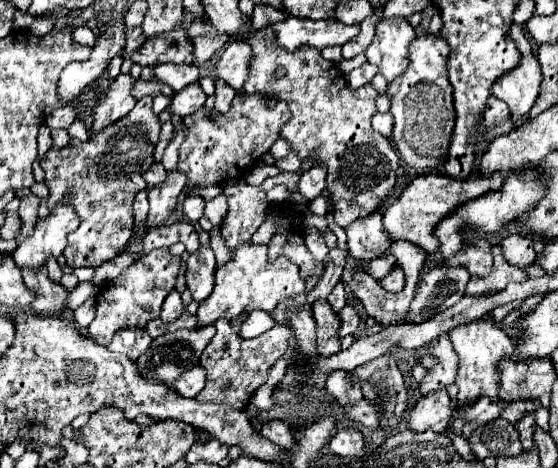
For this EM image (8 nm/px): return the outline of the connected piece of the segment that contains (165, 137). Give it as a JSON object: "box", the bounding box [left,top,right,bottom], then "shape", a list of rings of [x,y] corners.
{"box":[156,122,174,162],"shape":[[[164,122],[162,132],[160,132],[160,140],[158,140],[158,146],[156,146],[156,160],[158,160],[158,162],[162,160],[164,150],[166,150],[166,146],[170,144],[172,136],[174,136],[174,126],[172,126],[172,122]]]}

